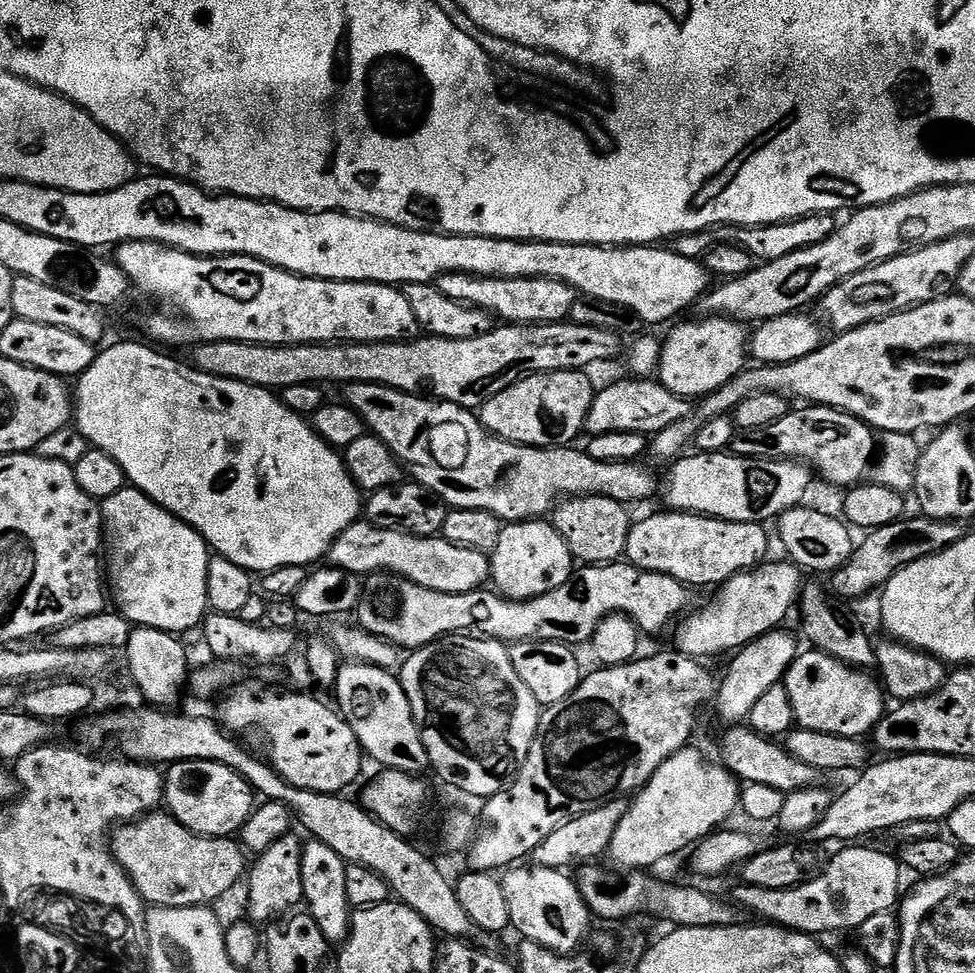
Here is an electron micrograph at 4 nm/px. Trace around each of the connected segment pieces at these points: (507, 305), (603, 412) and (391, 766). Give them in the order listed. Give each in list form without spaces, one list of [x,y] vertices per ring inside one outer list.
[[[445,272],[434,282],[446,298],[492,313],[497,321],[510,324],[559,324],[567,321],[578,293],[566,282],[546,278],[486,278],[465,272]]]
[[[627,378],[616,380],[604,389],[597,391],[592,398],[592,405],[584,423],[584,432],[589,437],[598,434],[618,434],[619,432],[642,432],[655,434],[682,422],[694,407],[691,399],[674,394],[662,386],[656,378]]]
[[[341,663],[334,693],[338,711],[354,730],[367,759],[369,756],[377,760],[381,769],[405,772],[411,776],[429,771],[428,751],[420,737],[420,727],[416,724],[404,687],[389,669],[373,664]]]

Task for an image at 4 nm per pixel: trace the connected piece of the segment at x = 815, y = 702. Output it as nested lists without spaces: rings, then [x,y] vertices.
[[[807,651],[797,655],[782,681],[790,694],[790,706],[794,706],[797,725],[826,734],[867,737],[886,715],[883,687],[875,679],[872,681],[867,671],[851,668],[838,658],[827,656],[825,652]]]

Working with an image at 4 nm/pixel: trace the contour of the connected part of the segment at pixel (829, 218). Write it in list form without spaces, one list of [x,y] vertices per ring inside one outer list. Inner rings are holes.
[[[819,212],[797,220],[784,220],[781,224],[760,224],[757,228],[747,228],[737,224],[719,224],[716,228],[707,228],[685,236],[678,236],[671,241],[670,248],[682,258],[703,261],[704,255],[710,250],[714,250],[714,246],[736,246],[738,250],[746,250],[750,253],[753,261],[763,262],[786,258],[786,254],[794,254],[794,250],[814,246],[818,242],[830,238],[830,234],[834,234],[837,227],[837,217],[831,212]]]

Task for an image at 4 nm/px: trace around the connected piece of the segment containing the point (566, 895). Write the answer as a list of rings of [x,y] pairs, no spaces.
[[[513,866],[502,876],[511,927],[517,928],[523,939],[538,942],[552,952],[575,953],[590,932],[588,904],[576,887],[575,879],[555,868],[524,867],[528,866]]]

